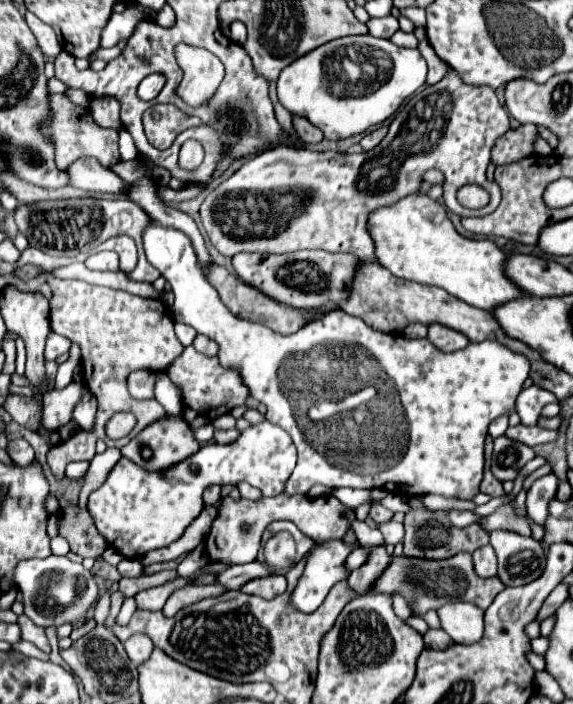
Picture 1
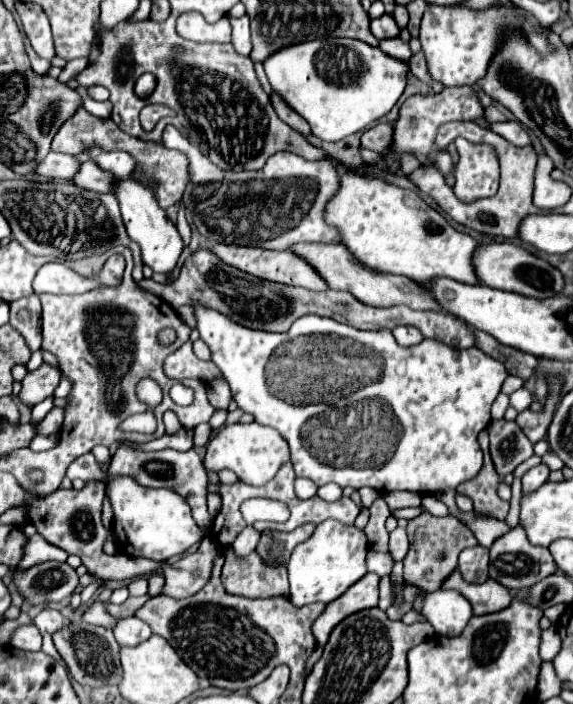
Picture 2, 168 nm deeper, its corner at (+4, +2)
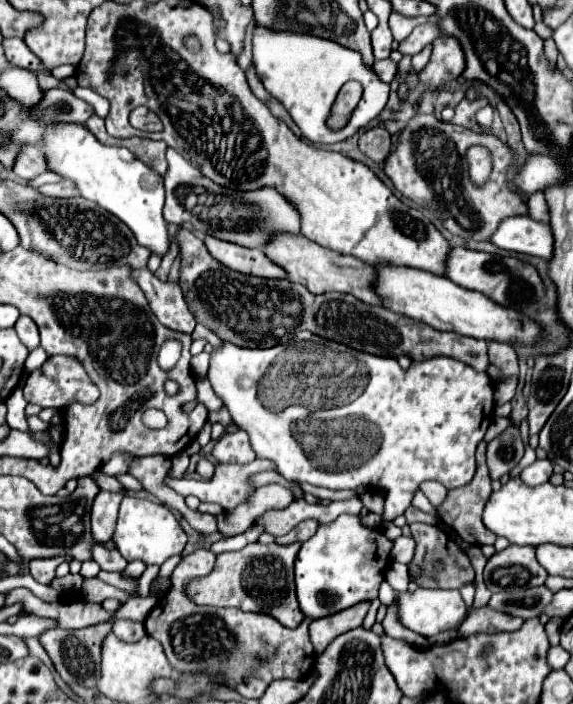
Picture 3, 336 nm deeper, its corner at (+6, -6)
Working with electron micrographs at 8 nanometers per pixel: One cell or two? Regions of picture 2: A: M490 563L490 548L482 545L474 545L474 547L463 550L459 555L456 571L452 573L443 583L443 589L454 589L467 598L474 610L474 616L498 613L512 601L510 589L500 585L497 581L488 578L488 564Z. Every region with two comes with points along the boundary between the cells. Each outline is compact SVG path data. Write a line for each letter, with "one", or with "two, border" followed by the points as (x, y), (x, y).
A: two, border (457, 568), (460, 575), (471, 583), (480, 583), (488, 578)

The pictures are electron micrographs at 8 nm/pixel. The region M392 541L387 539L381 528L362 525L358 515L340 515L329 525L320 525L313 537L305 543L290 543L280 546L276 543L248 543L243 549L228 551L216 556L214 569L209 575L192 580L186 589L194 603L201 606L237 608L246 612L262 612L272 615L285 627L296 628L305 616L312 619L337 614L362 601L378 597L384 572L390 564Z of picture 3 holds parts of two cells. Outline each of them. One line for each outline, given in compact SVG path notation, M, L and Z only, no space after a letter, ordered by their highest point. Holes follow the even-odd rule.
M340 515L329 525L320 525L313 537L310 537L297 552L294 561L294 582L297 602L300 610L312 619L337 614L362 601L372 601L378 597L384 572L390 564L392 541L387 539L381 528L369 528L362 525L358 515Z
M255 542L248 543L243 549L218 554L211 573L192 580L186 591L191 600L201 606L267 613L278 619L283 626L296 628L306 616L297 602L294 582L294 561L300 548L299 543L280 546L274 542Z

